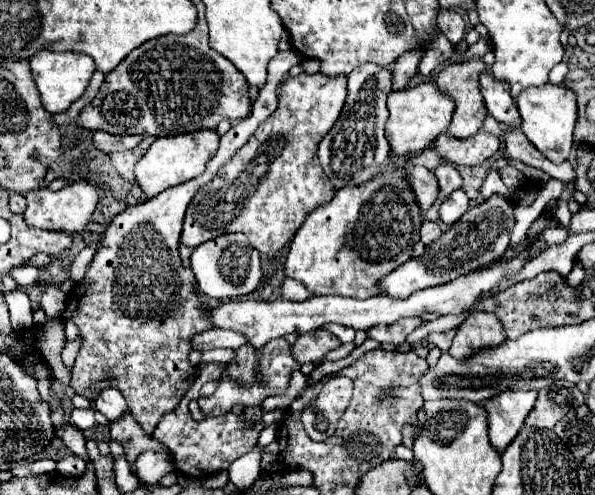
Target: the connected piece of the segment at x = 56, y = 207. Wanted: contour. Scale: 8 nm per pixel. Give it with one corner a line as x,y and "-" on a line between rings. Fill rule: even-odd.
73,182
65,186
63,190
49,190
49,188
37,188
27,194
27,212
25,212
25,222
33,228
41,230
55,230
55,232
67,232
75,234
85,230
87,222
91,220
91,214
95,212
99,202
97,196
97,186
89,182

